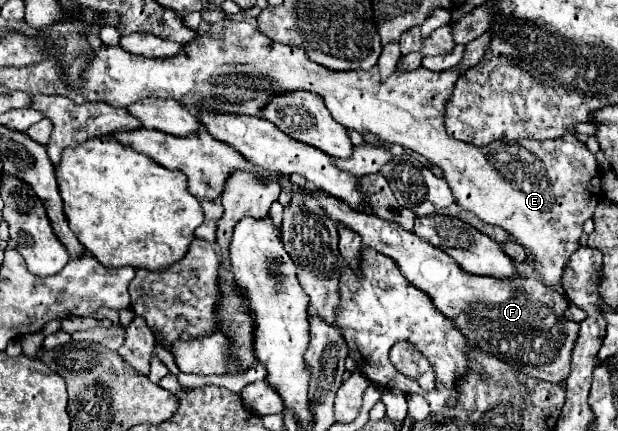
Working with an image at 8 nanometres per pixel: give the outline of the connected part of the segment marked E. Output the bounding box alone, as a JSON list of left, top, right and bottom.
[16,16,602,286]

